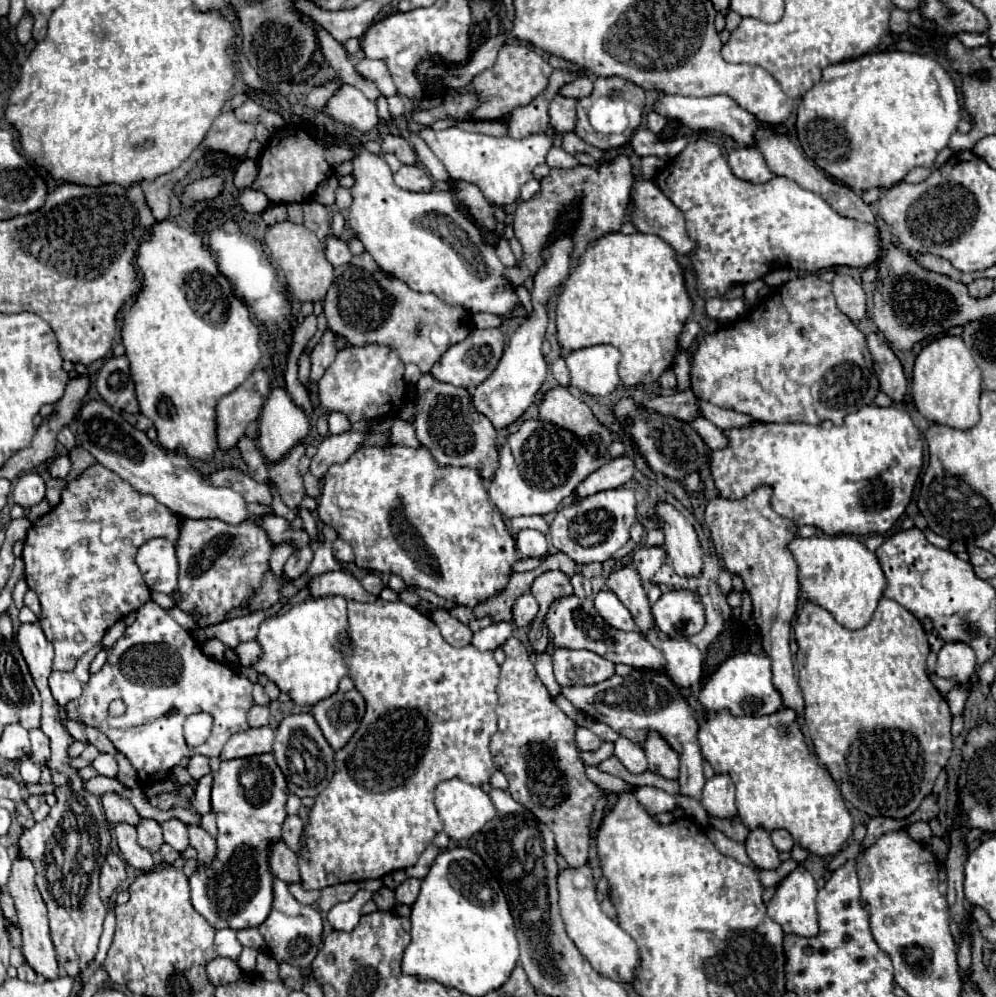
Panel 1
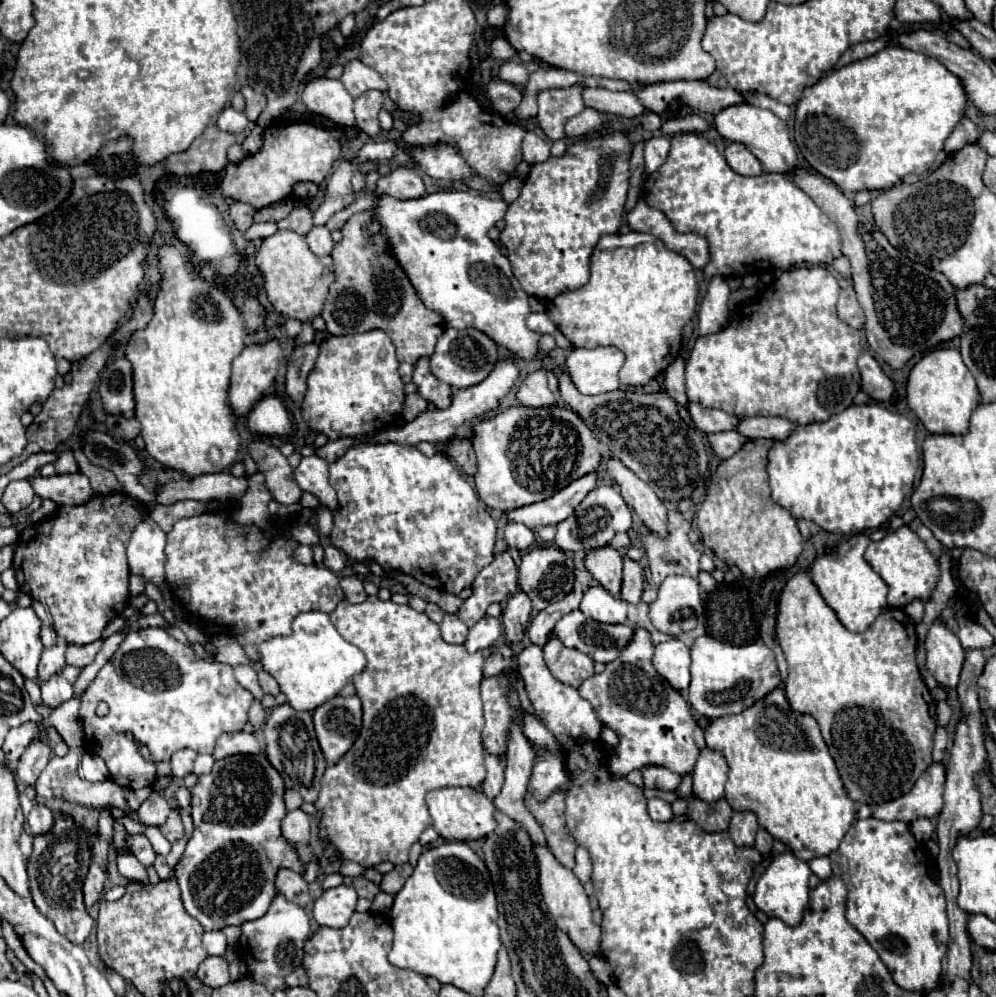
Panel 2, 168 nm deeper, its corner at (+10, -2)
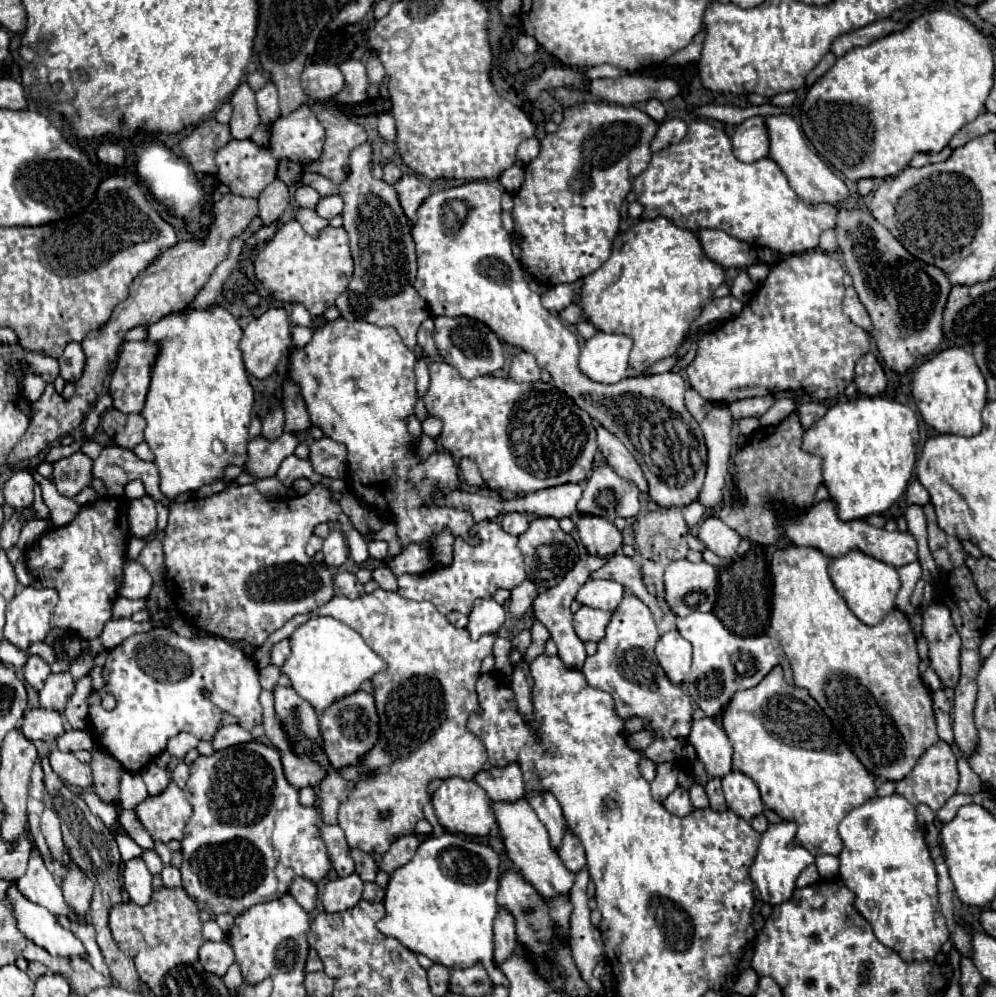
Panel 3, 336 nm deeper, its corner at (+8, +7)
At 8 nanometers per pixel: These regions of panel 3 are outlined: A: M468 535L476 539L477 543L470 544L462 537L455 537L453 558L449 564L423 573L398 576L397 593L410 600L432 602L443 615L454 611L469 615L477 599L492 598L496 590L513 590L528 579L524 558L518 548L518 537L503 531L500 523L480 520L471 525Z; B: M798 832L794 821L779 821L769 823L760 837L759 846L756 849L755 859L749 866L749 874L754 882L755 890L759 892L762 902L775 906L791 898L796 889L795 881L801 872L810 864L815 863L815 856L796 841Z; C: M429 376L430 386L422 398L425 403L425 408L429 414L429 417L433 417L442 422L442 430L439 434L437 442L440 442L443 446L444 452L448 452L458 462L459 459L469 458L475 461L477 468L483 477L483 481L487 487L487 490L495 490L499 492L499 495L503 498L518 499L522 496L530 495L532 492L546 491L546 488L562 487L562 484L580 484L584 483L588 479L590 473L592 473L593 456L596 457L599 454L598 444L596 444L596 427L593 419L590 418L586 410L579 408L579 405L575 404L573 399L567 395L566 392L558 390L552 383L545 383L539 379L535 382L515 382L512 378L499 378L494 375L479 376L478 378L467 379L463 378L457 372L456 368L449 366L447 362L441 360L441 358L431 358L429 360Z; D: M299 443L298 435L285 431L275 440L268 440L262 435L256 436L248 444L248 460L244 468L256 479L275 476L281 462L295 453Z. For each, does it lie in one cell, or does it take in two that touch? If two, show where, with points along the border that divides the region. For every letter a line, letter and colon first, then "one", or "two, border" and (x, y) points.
A: one
B: one
C: one
D: one

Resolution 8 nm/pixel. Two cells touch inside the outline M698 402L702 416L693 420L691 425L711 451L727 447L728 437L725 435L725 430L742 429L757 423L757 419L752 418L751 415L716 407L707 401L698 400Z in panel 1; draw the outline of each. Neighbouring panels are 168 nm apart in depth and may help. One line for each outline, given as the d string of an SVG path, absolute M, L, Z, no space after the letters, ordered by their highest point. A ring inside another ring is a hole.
M698 400L698 402L702 416L722 430L742 429L757 423L757 419L752 418L751 415L738 413L738 411L732 409L716 407L711 403L707 403L707 401Z
M703 416L693 420L691 423L693 428L699 433L701 439L710 447L711 451L724 449L728 444L728 437L725 435L725 430L708 421Z

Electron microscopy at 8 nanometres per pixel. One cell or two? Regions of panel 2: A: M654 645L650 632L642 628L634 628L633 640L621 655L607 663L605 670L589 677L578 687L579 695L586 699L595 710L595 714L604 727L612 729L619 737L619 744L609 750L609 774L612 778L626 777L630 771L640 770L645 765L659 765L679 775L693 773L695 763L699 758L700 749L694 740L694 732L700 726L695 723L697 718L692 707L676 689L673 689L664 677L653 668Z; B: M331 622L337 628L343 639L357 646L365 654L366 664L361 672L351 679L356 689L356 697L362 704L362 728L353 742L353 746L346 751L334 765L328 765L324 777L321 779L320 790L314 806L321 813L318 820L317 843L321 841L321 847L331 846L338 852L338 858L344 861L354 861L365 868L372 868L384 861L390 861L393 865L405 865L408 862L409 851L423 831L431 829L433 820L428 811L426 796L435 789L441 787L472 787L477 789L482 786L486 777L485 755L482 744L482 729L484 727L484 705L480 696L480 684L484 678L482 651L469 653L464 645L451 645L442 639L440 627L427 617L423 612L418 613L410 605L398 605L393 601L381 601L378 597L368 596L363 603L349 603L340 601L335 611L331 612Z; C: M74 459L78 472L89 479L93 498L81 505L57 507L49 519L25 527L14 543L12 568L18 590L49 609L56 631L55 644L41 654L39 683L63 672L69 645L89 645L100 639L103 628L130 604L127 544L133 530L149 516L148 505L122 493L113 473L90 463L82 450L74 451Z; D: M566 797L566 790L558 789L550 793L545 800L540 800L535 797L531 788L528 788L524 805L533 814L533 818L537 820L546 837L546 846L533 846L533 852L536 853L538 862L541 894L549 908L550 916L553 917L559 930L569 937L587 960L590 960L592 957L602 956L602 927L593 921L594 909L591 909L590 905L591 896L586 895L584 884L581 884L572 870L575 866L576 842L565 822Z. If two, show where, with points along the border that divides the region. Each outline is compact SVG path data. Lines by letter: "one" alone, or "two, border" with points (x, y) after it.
A: one
B: one
C: two, border (121, 492), (115, 491), (94, 495)
D: two, border (545, 846), (562, 864), (571, 869)

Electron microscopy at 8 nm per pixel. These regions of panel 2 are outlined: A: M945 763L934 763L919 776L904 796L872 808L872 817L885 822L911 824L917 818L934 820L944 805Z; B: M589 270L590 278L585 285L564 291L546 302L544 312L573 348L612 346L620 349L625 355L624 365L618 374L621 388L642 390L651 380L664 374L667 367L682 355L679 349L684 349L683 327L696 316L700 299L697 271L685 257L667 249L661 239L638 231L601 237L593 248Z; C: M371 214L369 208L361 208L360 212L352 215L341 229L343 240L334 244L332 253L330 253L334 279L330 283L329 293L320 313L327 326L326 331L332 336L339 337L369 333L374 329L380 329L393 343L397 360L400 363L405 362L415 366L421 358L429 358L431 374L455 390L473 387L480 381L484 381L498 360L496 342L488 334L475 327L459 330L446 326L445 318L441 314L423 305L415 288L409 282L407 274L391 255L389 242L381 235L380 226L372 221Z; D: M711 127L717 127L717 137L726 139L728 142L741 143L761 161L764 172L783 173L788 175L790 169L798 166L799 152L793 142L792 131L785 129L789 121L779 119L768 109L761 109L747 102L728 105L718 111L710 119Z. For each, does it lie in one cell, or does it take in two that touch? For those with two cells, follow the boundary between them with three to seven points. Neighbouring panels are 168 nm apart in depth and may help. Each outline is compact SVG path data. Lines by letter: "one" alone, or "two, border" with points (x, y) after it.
A: one
B: one
C: two, border (446, 326), (436, 340), (434, 351), (429, 358)
D: one

